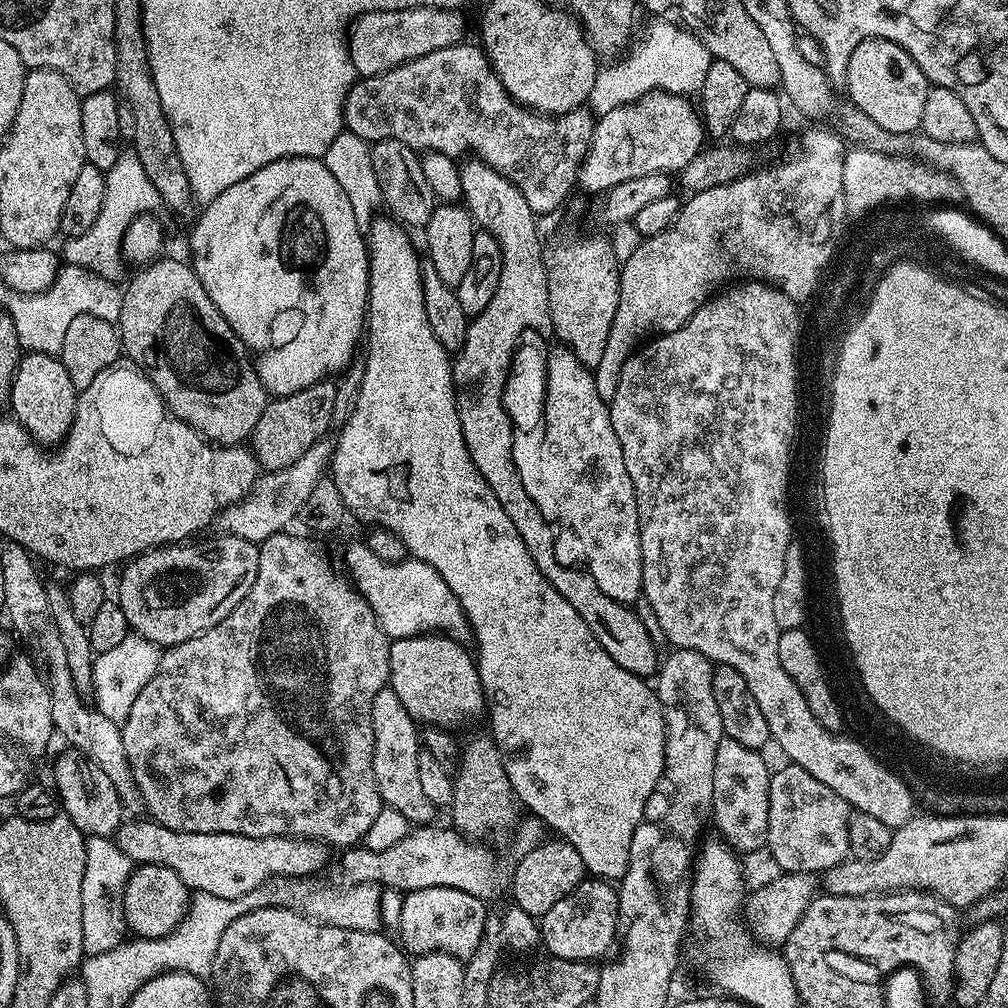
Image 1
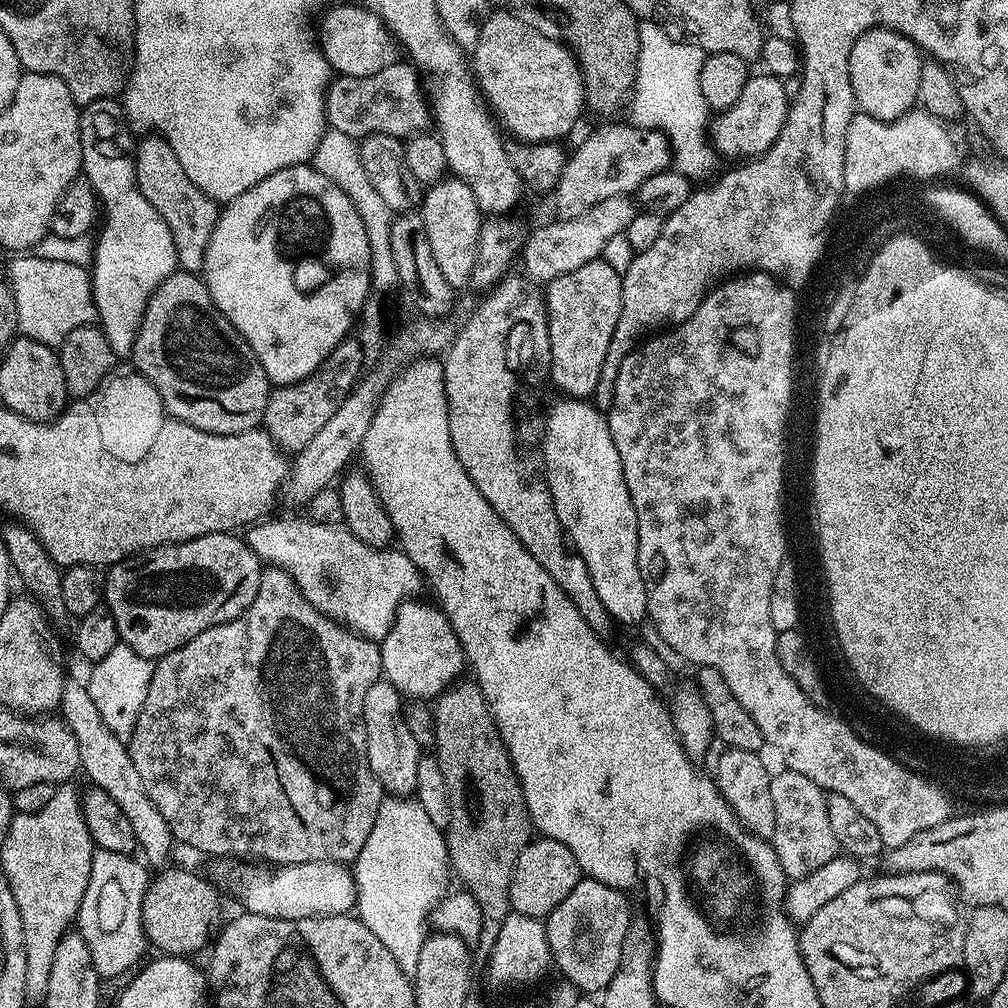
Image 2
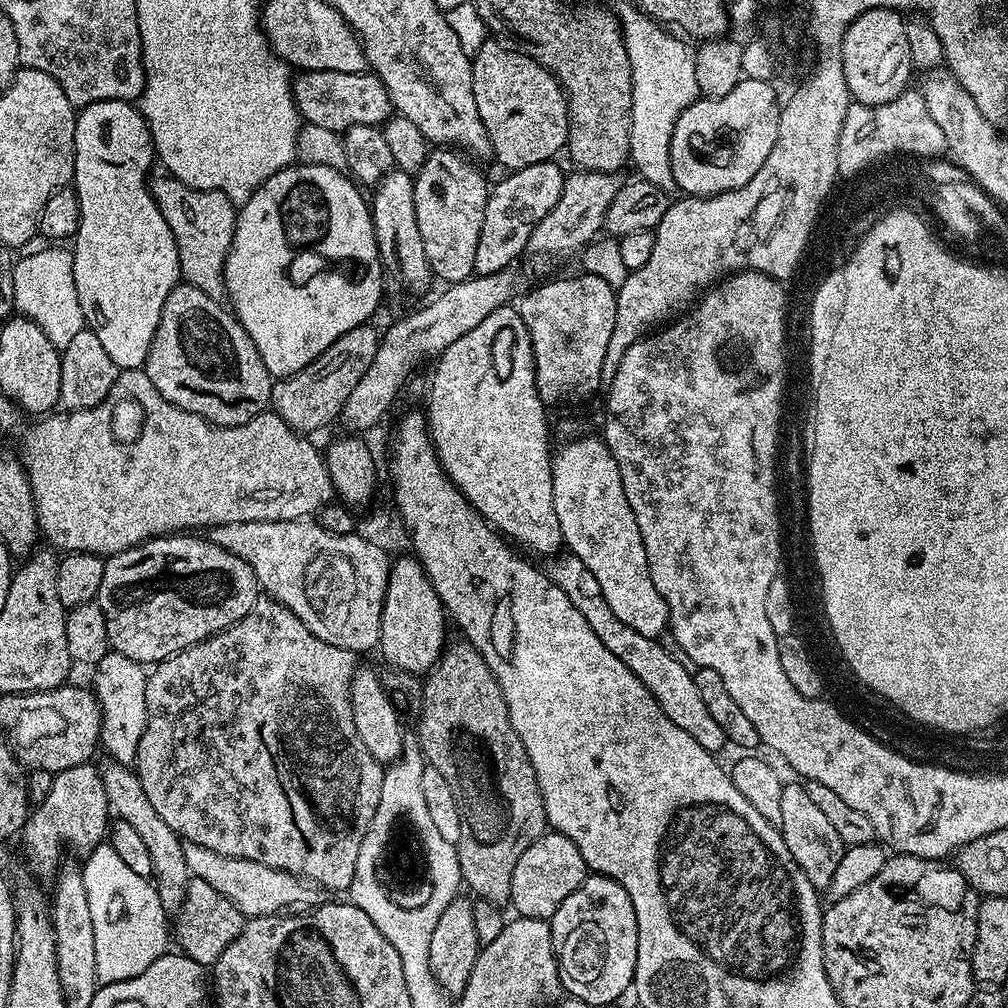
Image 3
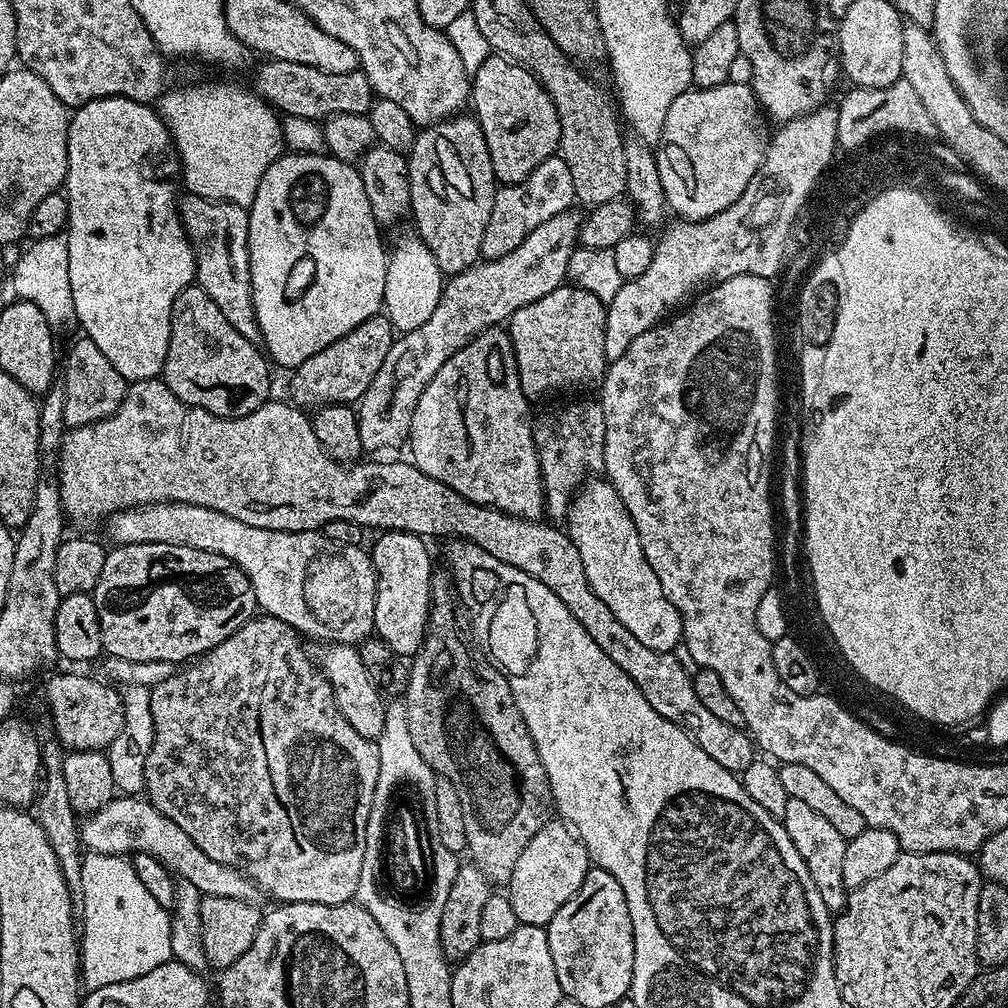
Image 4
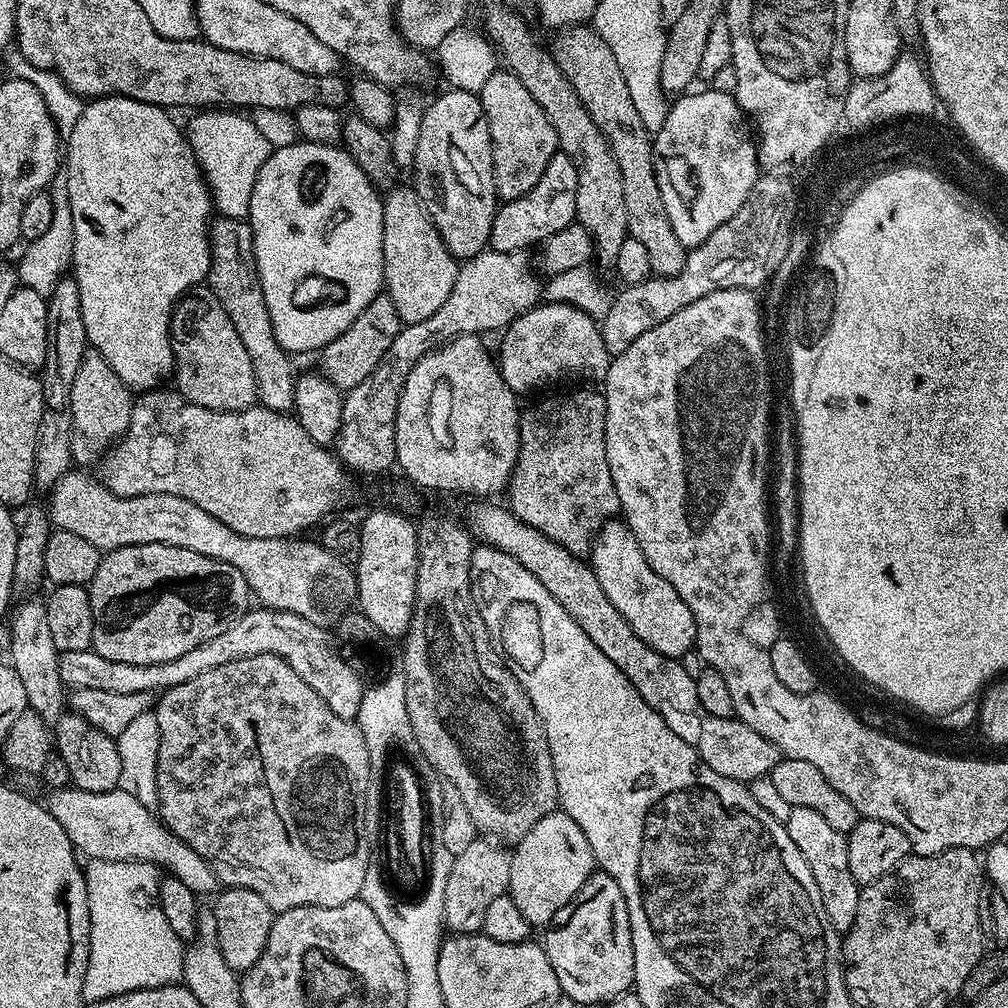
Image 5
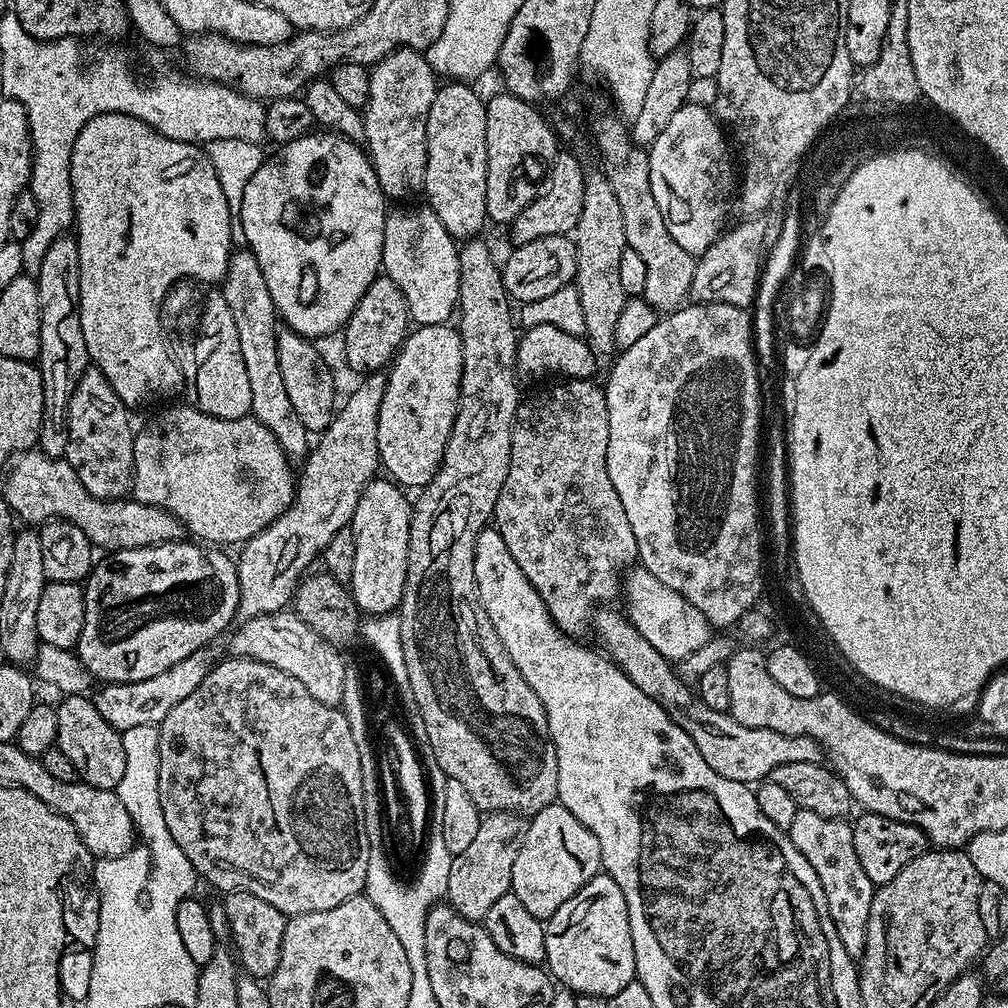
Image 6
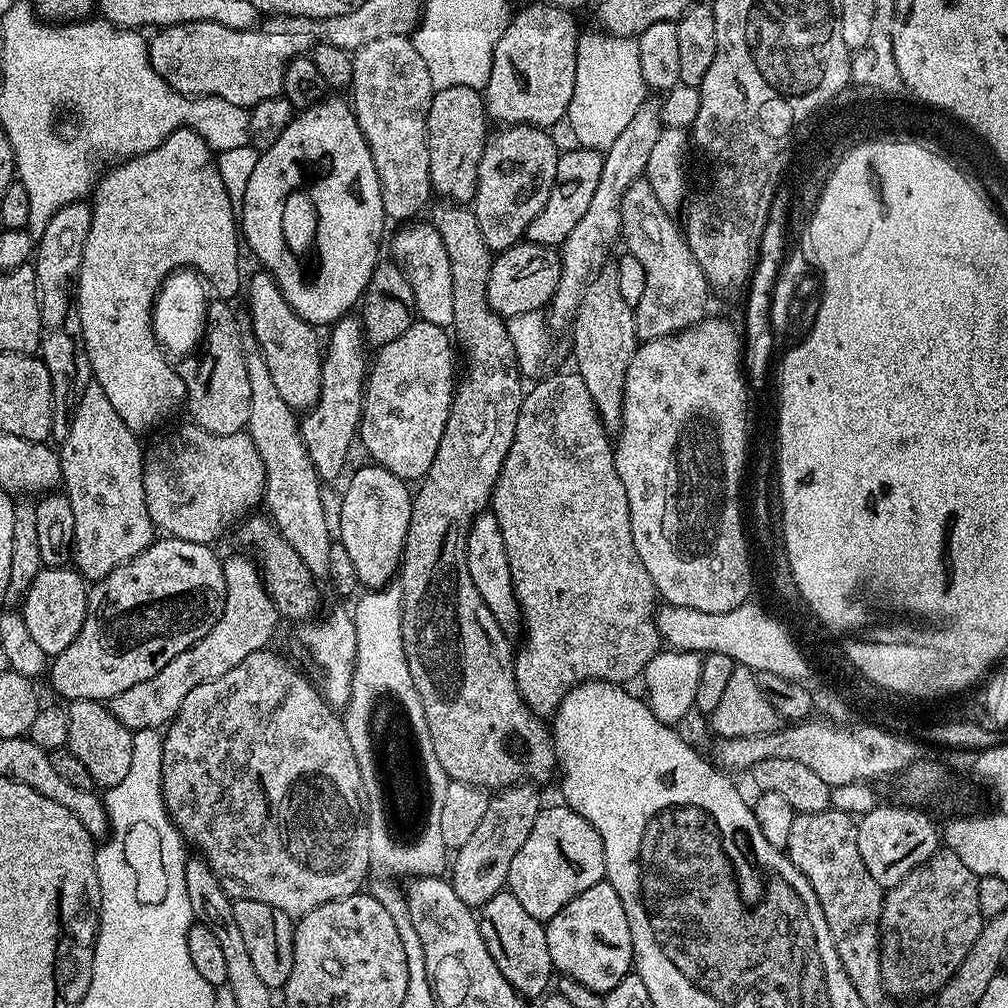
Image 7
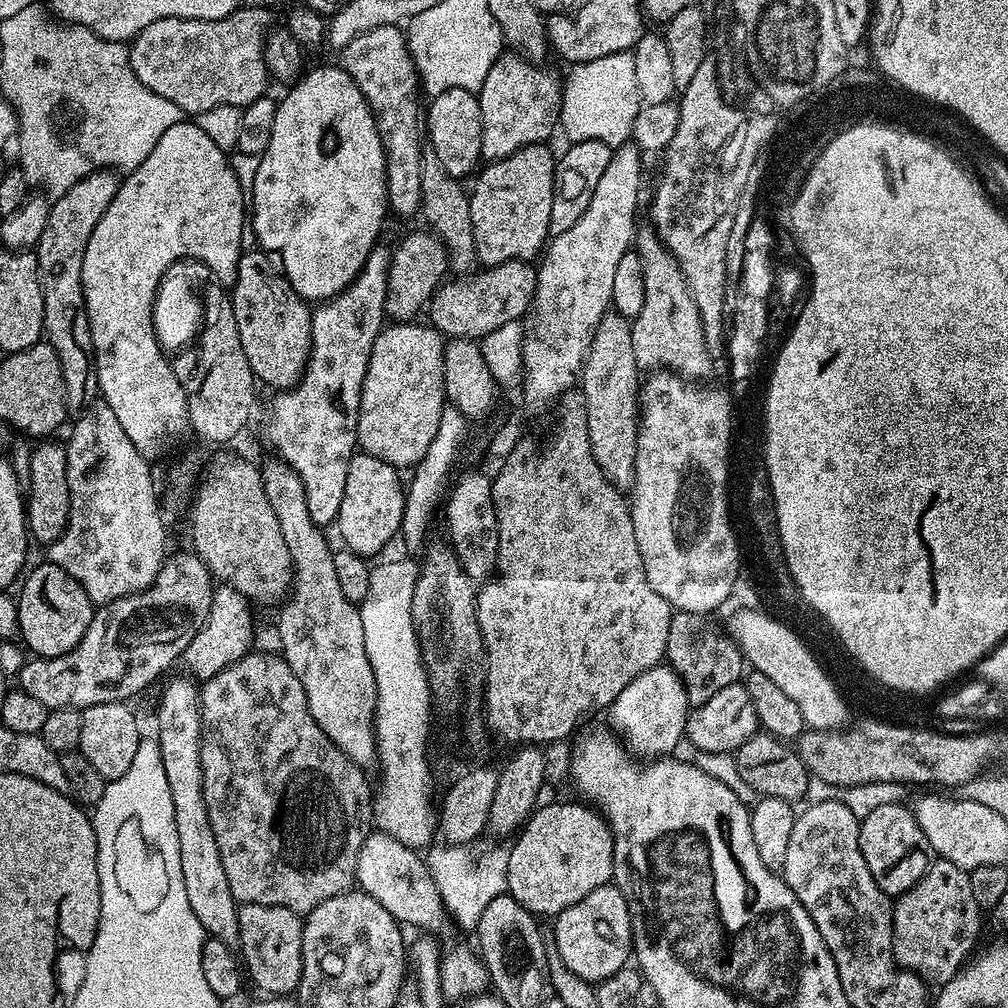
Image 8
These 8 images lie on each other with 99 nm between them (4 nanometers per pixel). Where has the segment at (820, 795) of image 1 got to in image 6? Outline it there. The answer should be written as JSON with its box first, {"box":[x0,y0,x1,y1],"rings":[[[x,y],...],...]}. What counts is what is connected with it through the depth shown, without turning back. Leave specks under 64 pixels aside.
{"box":[786,808,876,958],"rings":[[[797,808],[794,822],[790,822],[786,831],[802,858],[814,866],[818,882],[822,882],[822,894],[826,894],[826,910],[830,910],[834,930],[838,930],[838,938],[842,946],[846,946],[846,954],[858,958],[864,952],[866,922],[870,922],[870,902],[876,888],[870,878],[866,878],[862,862],[858,862],[851,823],[844,818],[822,818],[822,814],[814,814],[814,810]]]}

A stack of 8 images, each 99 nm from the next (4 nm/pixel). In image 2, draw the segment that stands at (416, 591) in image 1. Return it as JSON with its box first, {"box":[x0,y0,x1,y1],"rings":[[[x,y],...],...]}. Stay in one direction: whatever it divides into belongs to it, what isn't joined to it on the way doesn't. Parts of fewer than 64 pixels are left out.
{"box":[247,518,422,640],"rings":[[[307,518],[272,519],[261,519],[247,529],[250,550],[265,565],[289,572],[306,602],[359,636],[383,640],[398,606],[419,593],[422,574],[402,550],[366,546],[343,526],[316,524]]]}

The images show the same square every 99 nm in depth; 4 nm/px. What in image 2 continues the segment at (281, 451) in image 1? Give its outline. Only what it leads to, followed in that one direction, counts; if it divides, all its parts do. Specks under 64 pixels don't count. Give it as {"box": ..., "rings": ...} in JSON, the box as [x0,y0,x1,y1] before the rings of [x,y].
{"box":[262,338,364,453],"rings":[[[345,338],[320,363],[317,372],[293,384],[281,384],[269,391],[262,421],[264,431],[276,439],[276,445],[285,453],[301,452],[306,442],[310,442],[310,438],[314,438],[314,434],[318,434],[318,430],[322,430],[322,426],[334,418],[334,410],[342,406],[364,371],[362,346],[355,338]]]}

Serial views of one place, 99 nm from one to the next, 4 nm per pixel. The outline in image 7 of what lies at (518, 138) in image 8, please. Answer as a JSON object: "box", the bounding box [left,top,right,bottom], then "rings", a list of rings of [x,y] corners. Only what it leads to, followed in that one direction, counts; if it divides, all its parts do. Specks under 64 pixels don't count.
{"box":[482,2,581,130],"rings":[[[544,2],[544,4],[528,4],[520,13],[513,15],[508,21],[506,30],[502,34],[502,38],[498,38],[498,46],[494,46],[494,58],[490,66],[490,78],[488,85],[482,89],[482,95],[486,101],[486,112],[493,121],[504,120],[505,125],[509,124],[533,124],[535,128],[543,128],[545,130],[551,129],[551,124],[556,124],[565,119],[568,114],[568,107],[570,106],[570,98],[574,94],[574,70],[576,69],[576,41],[580,39],[581,29],[576,29],[576,20],[571,11],[567,8],[559,8],[554,6],[551,2]]]}

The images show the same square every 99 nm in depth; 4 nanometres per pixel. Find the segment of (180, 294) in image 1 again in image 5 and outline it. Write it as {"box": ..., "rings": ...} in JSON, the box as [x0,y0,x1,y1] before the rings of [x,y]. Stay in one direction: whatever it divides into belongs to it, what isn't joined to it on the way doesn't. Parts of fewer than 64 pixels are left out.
{"box":[170,287,257,412],"rings":[[[197,287],[177,300],[172,309],[170,335],[175,387],[181,396],[192,404],[219,412],[240,412],[257,403],[250,354],[246,354],[246,346],[242,346],[234,322],[230,322],[211,288]]]}

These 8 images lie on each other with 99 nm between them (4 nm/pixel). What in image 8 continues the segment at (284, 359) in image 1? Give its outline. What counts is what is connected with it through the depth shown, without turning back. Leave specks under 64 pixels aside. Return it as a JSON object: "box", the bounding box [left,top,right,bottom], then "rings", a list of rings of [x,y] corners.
{"box":[250,67,390,302],"rings":[[[335,67],[301,75],[285,91],[288,93],[279,97],[270,140],[258,157],[258,174],[252,176],[250,185],[251,235],[256,235],[261,244],[257,245],[265,253],[275,257],[284,279],[305,302],[329,300],[352,283],[370,250],[377,247],[384,215],[390,212],[384,147],[372,111],[350,74]]]}

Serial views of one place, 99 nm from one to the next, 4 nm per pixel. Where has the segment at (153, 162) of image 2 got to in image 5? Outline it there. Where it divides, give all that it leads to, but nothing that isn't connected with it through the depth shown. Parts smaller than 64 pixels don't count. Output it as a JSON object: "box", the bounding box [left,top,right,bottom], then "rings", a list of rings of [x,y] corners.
{"box":[206,216,298,413],"rings":[[[220,216],[211,221],[208,241],[212,247],[212,265],[206,284],[218,302],[222,302],[222,310],[226,310],[230,322],[234,322],[234,330],[238,330],[238,338],[242,338],[242,346],[246,346],[246,354],[250,354],[250,366],[254,366],[256,399],[270,410],[291,413],[298,372],[292,369],[293,357],[281,346],[278,338],[274,338],[270,310],[266,310],[266,298],[262,294],[256,269],[252,225],[244,218],[236,220]]]}

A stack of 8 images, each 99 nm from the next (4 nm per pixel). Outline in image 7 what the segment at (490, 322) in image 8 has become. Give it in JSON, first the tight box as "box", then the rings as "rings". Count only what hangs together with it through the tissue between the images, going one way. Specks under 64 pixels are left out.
{"box":[487,240,561,319],"rings":[[[527,240],[499,253],[492,261],[487,300],[491,308],[505,319],[524,312],[545,309],[550,303],[561,276],[560,255],[555,249],[538,247]]]}

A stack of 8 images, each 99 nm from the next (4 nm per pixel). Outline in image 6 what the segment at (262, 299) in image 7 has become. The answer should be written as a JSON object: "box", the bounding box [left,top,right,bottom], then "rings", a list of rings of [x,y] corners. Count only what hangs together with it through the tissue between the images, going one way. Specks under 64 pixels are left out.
{"box":[276,330,336,434],"rings":[[[280,330],[276,333],[276,341],[278,367],[282,369],[282,382],[286,386],[286,394],[290,394],[290,403],[294,405],[294,410],[298,410],[298,419],[309,434],[322,434],[336,417],[336,380],[323,354],[312,345],[315,343],[309,337],[291,330]]]}

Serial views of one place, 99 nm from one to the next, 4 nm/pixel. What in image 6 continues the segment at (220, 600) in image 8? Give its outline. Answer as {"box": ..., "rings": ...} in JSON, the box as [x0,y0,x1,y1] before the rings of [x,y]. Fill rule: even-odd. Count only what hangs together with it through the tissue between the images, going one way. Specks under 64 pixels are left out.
{"box":[94,371,386,732],"rings":[[[378,371],[365,375],[363,378],[365,380],[349,394],[348,401],[345,404],[343,401],[337,407],[336,417],[317,439],[320,441],[317,444],[315,441],[314,447],[303,461],[303,464],[305,463],[304,473],[299,473],[296,498],[292,507],[287,512],[283,512],[277,520],[270,522],[266,530],[254,534],[254,538],[245,540],[239,549],[240,560],[238,556],[235,565],[240,587],[238,616],[241,621],[265,616],[271,612],[285,611],[293,603],[297,584],[313,567],[311,564],[315,560],[317,563],[326,542],[330,542],[330,538],[334,538],[338,530],[351,525],[352,515],[358,506],[358,498],[362,498],[362,490],[366,490],[371,480],[377,479],[382,468],[378,454],[378,410],[382,404],[386,376],[383,371]],[[201,650],[190,654],[190,658],[182,658],[182,662],[170,666],[170,670],[154,674],[154,678],[146,678],[142,682],[104,684],[101,692],[94,696],[98,714],[102,714],[102,718],[106,718],[106,722],[110,722],[110,726],[120,732],[130,730],[130,726],[159,726],[166,714],[170,714],[170,710],[174,710],[174,706],[182,702],[182,698],[194,694],[194,690],[202,686],[202,678],[206,678],[214,663],[214,657],[210,653],[211,651]]]}

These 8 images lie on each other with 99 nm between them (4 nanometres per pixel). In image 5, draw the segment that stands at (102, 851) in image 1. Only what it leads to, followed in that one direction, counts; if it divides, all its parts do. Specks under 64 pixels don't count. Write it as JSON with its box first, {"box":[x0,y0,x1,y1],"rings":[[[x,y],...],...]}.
{"box":[82,860,185,1006],"rings":[[[88,860],[84,868],[90,906],[90,958],[82,1000],[91,1006],[123,992],[161,988],[184,978],[185,941],[170,930],[160,905],[161,873],[145,860]]]}

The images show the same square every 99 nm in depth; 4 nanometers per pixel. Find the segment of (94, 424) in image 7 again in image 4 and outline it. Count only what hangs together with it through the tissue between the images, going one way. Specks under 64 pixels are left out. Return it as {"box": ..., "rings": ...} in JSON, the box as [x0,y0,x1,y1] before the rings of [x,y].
{"box":[62,338,126,428],"rings":[[[87,338],[80,341],[68,352],[68,357],[62,360],[62,387],[64,389],[64,423],[68,428],[77,428],[98,422],[118,410],[124,401],[126,382],[114,366],[106,359],[106,354],[94,346]]]}

